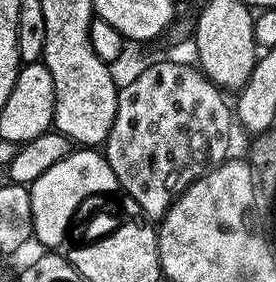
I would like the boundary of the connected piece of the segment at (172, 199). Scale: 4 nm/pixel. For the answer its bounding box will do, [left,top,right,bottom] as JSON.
[105,62,233,220]

